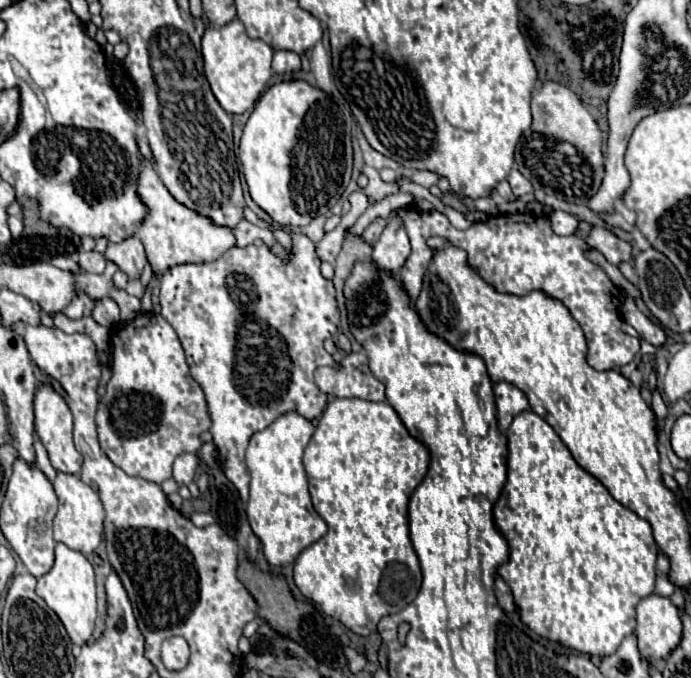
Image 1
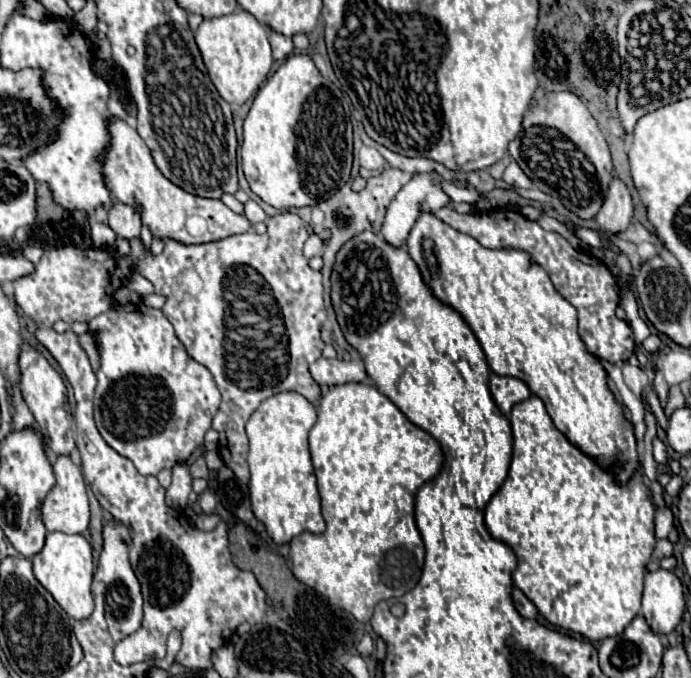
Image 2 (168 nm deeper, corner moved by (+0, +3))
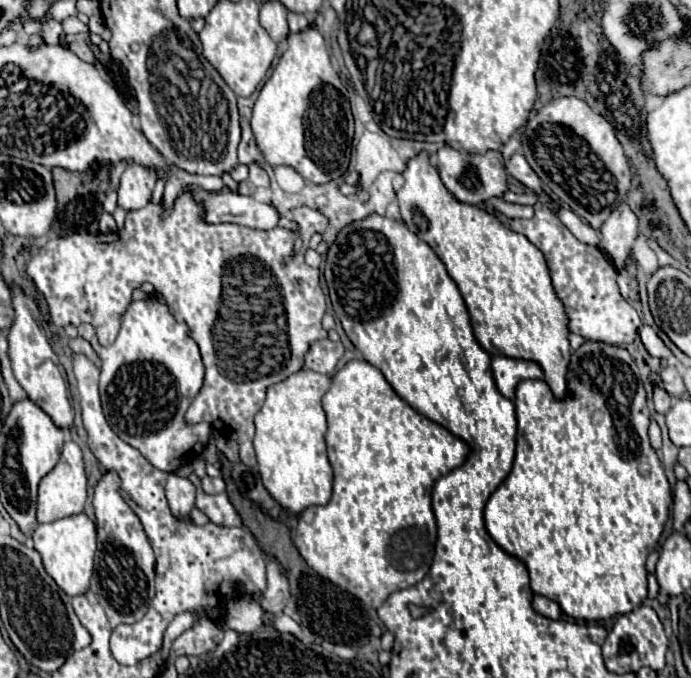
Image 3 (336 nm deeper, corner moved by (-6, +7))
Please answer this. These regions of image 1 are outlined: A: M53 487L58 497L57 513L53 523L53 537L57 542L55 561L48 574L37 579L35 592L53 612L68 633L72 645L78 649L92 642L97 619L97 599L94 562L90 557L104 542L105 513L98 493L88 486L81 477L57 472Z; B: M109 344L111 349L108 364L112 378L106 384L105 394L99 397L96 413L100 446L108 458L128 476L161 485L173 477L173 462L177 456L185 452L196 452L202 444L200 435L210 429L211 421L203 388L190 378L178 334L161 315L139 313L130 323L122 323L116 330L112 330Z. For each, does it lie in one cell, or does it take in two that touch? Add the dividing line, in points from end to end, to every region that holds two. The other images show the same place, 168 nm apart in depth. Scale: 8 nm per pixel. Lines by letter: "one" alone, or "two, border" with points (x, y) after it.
A: two, border (57, 543), (64, 543), (89, 558)
B: one

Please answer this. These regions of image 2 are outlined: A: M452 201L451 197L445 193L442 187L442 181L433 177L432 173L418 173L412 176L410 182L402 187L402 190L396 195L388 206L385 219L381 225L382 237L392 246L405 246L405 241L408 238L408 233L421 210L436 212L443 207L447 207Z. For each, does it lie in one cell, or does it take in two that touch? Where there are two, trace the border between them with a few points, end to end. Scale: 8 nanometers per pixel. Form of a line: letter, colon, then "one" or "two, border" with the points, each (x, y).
A: one

